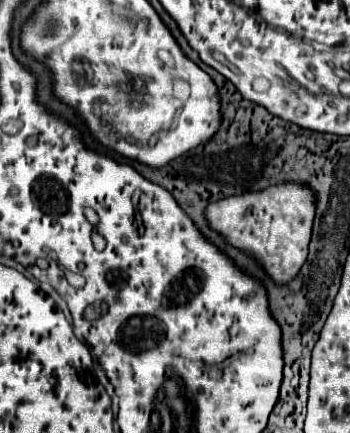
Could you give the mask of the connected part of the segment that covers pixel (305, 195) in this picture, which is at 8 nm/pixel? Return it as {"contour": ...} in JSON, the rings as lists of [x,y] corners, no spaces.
{"contour":[[[278,182],[254,194],[238,194],[234,198],[222,198],[218,202],[212,202],[206,208],[206,216],[210,226],[222,232],[232,246],[256,256],[264,264],[266,272],[274,278],[274,282],[286,284],[298,274],[308,256],[308,244],[312,238],[312,224],[314,224],[314,192],[308,190],[304,182]]]}

